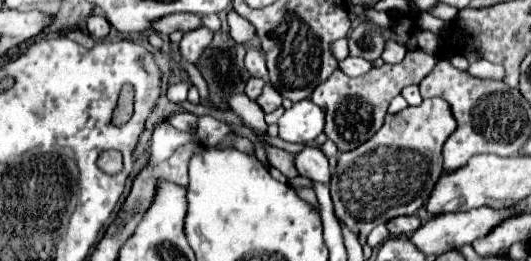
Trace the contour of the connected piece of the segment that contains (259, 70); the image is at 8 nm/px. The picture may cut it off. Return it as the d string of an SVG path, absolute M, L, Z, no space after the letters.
M249 44L249 46L247 46L245 66L247 66L247 70L251 72L251 76L267 78L267 68L265 68L265 58L263 58L261 46L255 46L255 44Z

